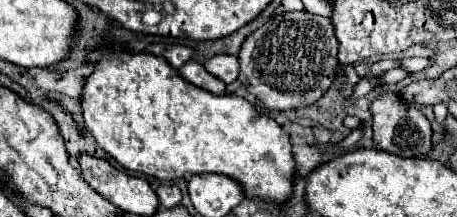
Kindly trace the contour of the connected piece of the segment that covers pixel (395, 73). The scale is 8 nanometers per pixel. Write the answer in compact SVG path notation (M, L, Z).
M393 68L386 72L381 73L377 80L380 85L389 85L389 84L396 84L402 79L404 79L407 75L409 75L409 72L407 73L406 70L402 68Z

